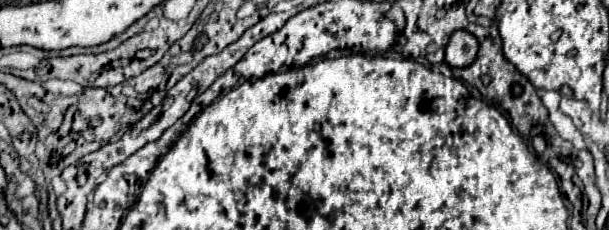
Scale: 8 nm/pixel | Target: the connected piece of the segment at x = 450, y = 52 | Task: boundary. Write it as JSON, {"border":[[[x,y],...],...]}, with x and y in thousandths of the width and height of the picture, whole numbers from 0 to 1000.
{"border":[[[747,135],[731,196],[731,265],[741,291],[767,291],[783,248],[787,187],[767,135]]]}

